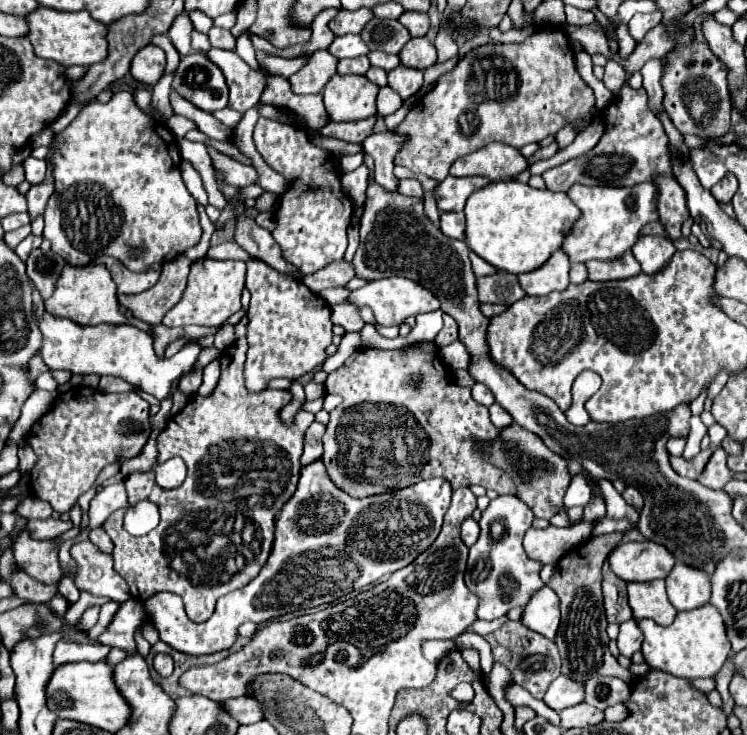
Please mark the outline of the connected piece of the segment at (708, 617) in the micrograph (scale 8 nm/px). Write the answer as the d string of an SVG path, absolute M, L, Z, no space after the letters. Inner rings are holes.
M704 605L692 611L682 611L676 615L670 627L660 627L658 623L650 619L638 621L638 625L644 633L642 653L644 653L646 663L650 667L662 669L676 677L684 677L684 679L714 677L730 655L730 639L726 635L726 625L714 605Z

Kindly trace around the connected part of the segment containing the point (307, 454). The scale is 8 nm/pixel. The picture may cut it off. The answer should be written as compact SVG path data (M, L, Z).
M314 421L306 433L304 433L304 453L302 453L302 465L308 465L310 461L316 461L322 457L322 435L324 435L324 425Z

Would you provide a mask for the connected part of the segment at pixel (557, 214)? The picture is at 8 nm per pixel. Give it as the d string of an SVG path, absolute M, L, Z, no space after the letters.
M494 181L472 193L466 201L466 243L484 261L500 271L522 275L542 267L562 247L572 225L582 217L580 209L566 197L548 189L532 189L526 183Z

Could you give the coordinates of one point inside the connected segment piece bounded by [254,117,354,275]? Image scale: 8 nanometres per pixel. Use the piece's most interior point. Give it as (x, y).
(313, 215)

